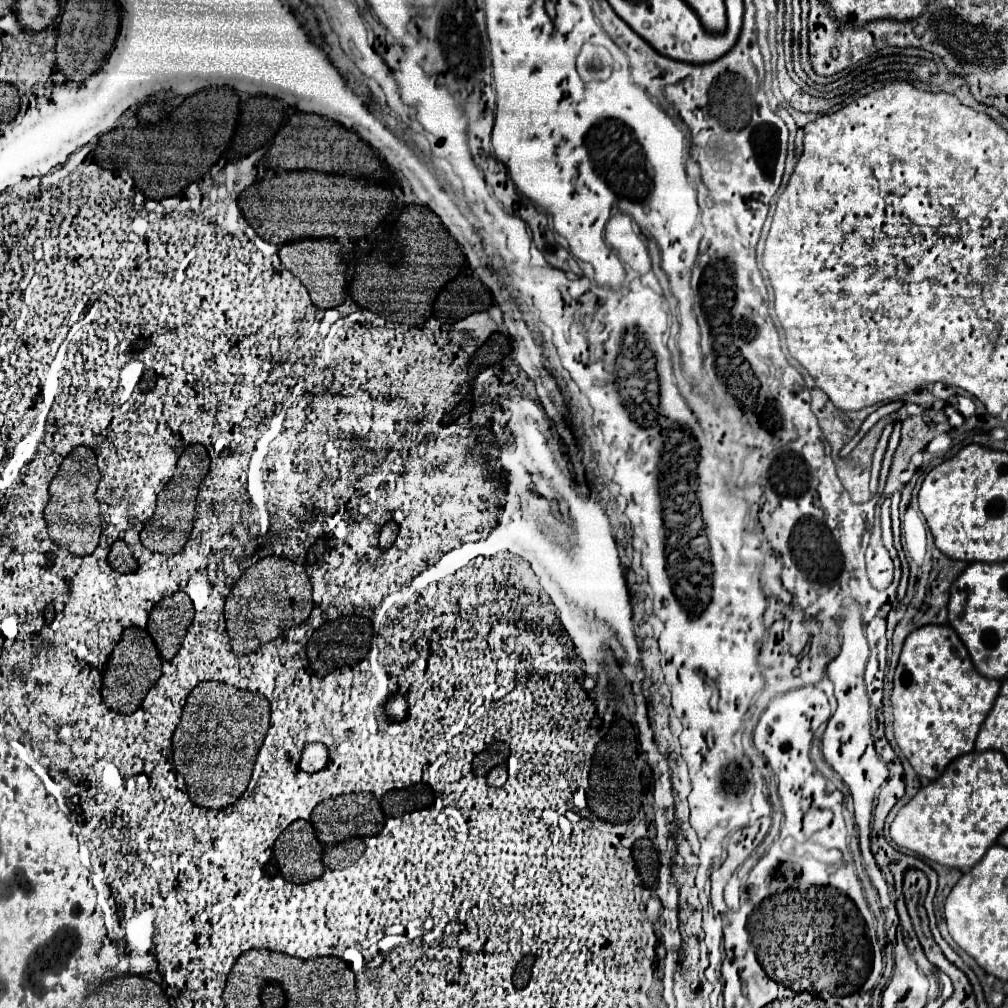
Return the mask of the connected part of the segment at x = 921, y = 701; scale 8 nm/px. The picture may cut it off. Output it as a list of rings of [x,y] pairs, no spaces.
[[[921,626],[907,636],[893,678],[893,732],[897,738],[897,746],[903,750],[903,754],[919,776],[937,780],[951,760],[973,752],[977,732],[989,710],[993,708],[999,688],[1001,682],[987,680],[985,676],[979,676],[979,672],[975,672],[965,644],[959,640],[957,632],[951,626]]]

